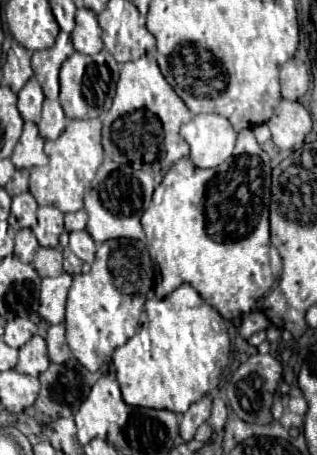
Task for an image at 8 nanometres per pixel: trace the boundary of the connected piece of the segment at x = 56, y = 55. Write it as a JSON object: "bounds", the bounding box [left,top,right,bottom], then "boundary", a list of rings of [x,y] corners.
{"bounds":[32,32,74,100],"boundary":[[[66,32],[58,34],[56,44],[52,48],[34,52],[34,56],[32,56],[32,70],[34,70],[36,80],[40,82],[46,98],[50,98],[50,100],[58,98],[58,88],[60,88],[58,72],[60,72],[62,62],[72,52],[74,52],[74,46],[72,46],[70,34],[66,34]]]}

